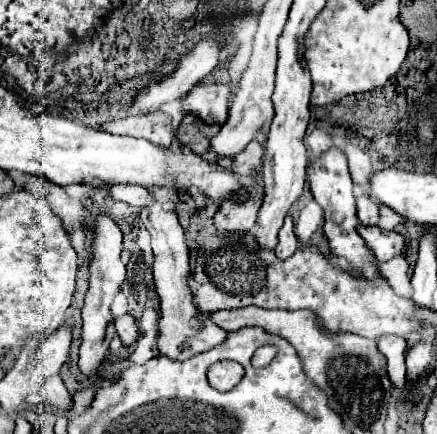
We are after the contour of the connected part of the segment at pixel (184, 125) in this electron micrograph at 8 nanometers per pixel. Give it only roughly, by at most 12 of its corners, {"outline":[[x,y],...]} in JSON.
{"outline":[[183,116],[177,138],[197,154],[207,154],[209,138],[221,129],[197,116]]}

